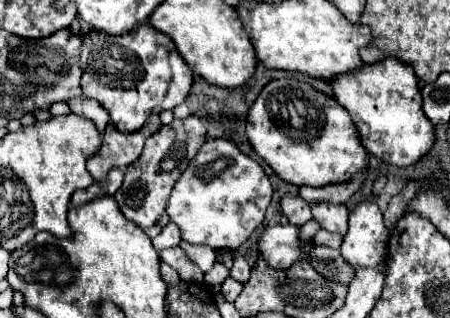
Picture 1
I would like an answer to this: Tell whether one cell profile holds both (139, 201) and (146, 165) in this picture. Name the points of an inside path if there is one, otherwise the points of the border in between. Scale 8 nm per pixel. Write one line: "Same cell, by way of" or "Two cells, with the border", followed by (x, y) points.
Same cell, by way of (143, 183)

